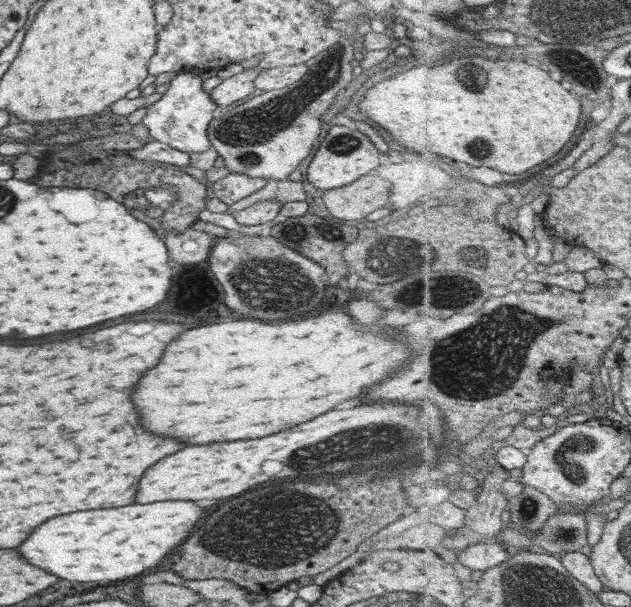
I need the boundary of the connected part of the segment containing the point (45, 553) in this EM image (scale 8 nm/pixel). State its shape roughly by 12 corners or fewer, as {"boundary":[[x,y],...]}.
{"boundary":[[184,500],[72,512],[18,546],[70,582],[134,578],[185,541]]}

